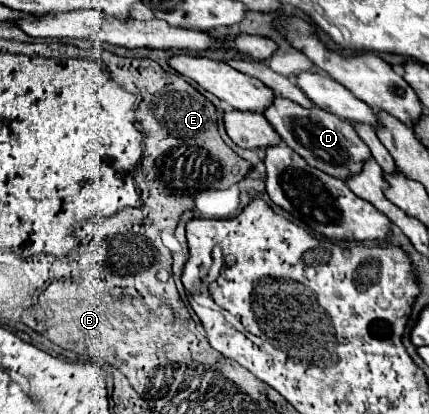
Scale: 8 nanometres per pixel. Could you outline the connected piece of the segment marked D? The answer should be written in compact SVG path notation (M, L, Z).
M277 95L271 107L267 107L265 117L295 153L299 153L311 167L323 169L331 177L347 181L349 177L361 173L365 161L371 159L371 151L365 145L365 141L357 135L355 127L349 121L343 121L319 107L305 109Z

